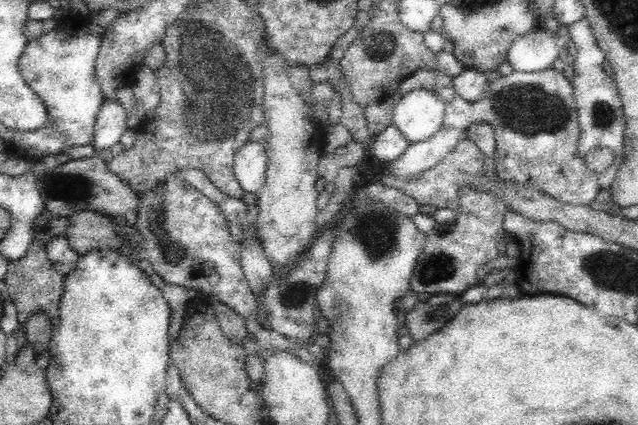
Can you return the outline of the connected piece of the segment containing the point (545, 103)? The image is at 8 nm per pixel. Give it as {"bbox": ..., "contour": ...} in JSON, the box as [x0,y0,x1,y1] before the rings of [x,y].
{"bbox":[443,69,601,205],"contour":[[[546,69],[543,71],[536,72],[518,72],[513,71],[510,75],[500,76],[492,82],[489,83],[490,89],[489,92],[482,97],[482,99],[478,99],[478,101],[470,102],[462,99],[458,94],[455,94],[453,100],[451,102],[445,103],[445,116],[443,119],[443,125],[447,125],[448,127],[453,127],[454,129],[466,129],[471,123],[480,123],[486,122],[489,123],[494,128],[495,140],[496,140],[496,151],[492,155],[496,164],[495,175],[502,181],[513,181],[514,183],[520,183],[522,185],[526,185],[537,189],[538,191],[542,191],[547,193],[552,197],[555,197],[558,201],[562,203],[572,203],[572,205],[589,205],[592,203],[601,187],[599,184],[599,176],[600,174],[588,167],[586,165],[586,161],[584,158],[581,158],[576,153],[576,149],[578,149],[578,139],[580,137],[580,124],[578,124],[578,114],[576,109],[576,102],[573,97],[573,85],[564,77],[560,71],[556,71],[556,69]]]}

